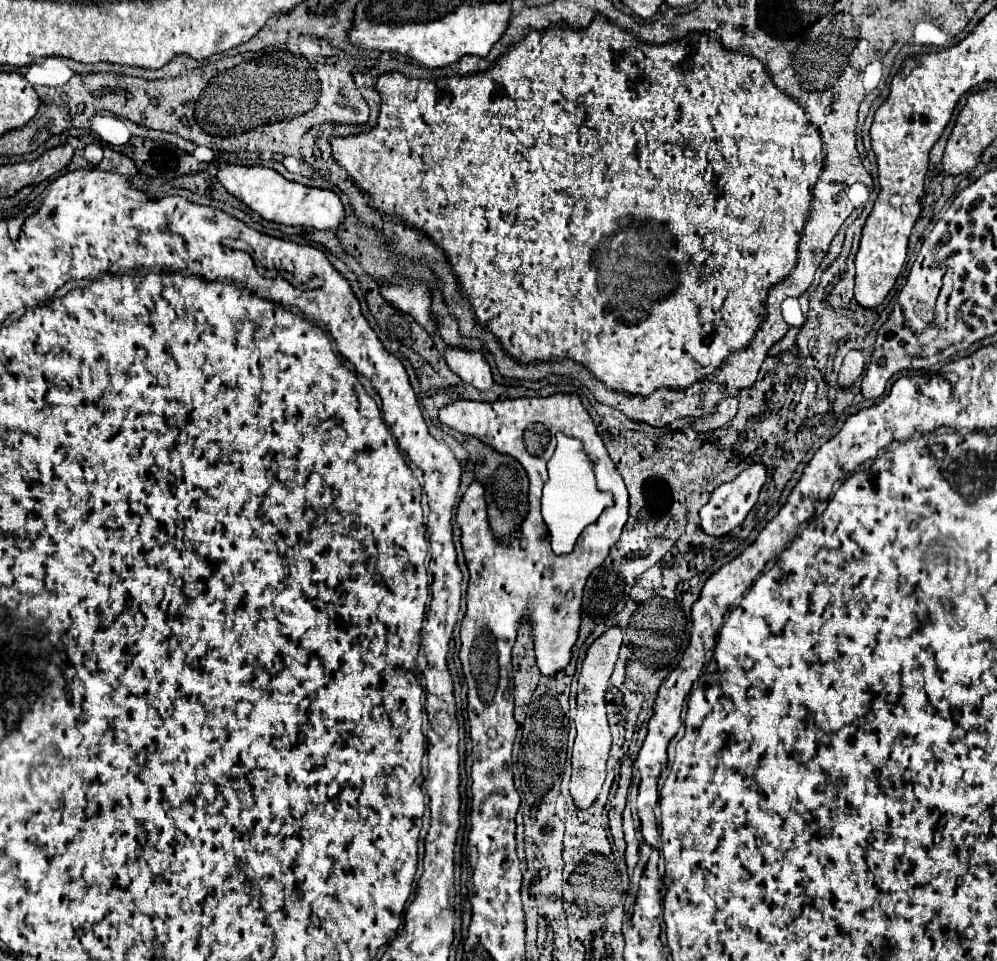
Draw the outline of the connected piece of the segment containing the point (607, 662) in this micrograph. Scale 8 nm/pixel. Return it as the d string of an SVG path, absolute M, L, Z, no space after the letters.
M613 627L607 629L587 651L587 657L583 661L579 679L577 679L577 715L575 715L575 725L577 725L577 739L573 747L573 775L569 783L569 793L575 801L577 809L589 809L605 781L605 761L609 755L611 747L611 733L607 725L607 715L605 715L605 691L609 689L609 677L613 673L613 665L617 661L617 653L621 647L621 629Z

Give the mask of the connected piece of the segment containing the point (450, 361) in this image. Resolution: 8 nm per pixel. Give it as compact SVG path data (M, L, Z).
M441 349L445 361L453 373L457 373L465 383L473 385L477 391L487 391L493 387L493 375L479 351L463 349Z

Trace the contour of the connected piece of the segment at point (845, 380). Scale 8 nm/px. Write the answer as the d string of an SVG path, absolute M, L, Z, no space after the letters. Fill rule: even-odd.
M849 351L839 371L839 385L851 387L861 377L863 369L865 369L865 355L861 351Z

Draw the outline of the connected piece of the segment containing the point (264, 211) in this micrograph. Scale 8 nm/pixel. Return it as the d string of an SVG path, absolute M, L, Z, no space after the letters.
M225 165L219 169L217 179L231 195L235 195L239 201L243 201L247 207L251 207L267 221L313 227L313 229L331 229L331 231L335 231L343 221L341 199L331 189L317 189L297 181L289 181L275 169Z

